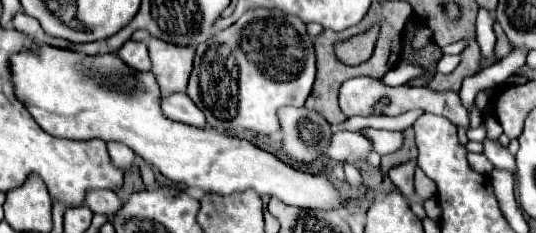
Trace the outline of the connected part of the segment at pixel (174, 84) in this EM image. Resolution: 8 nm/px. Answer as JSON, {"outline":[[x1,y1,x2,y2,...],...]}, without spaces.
{"outline":[[162,40,148,42,152,72,160,84,162,96,174,92,186,92,188,78,192,72,194,48,174,48,174,44,162,44]]}

